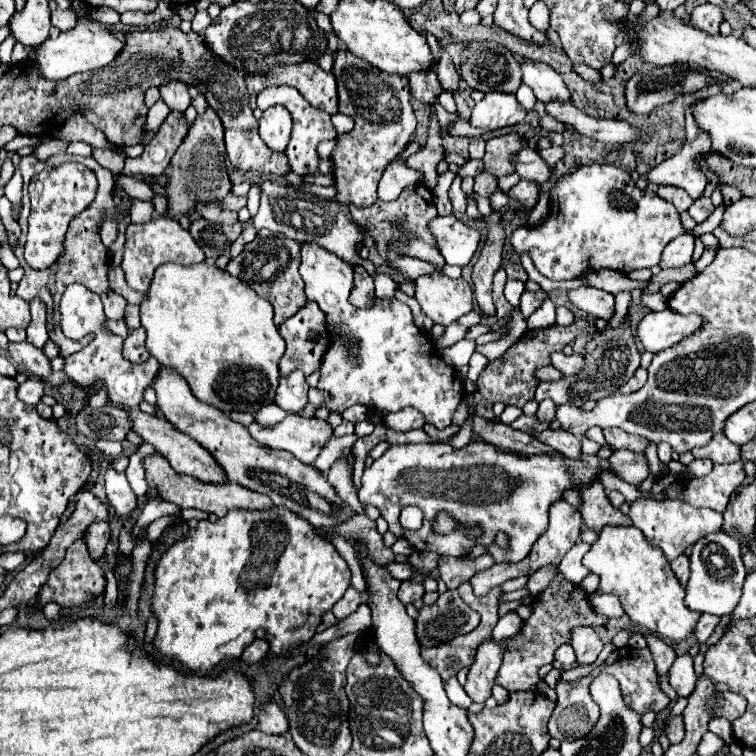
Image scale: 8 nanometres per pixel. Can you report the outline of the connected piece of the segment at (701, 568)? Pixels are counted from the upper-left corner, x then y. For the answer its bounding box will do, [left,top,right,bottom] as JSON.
[685,532,747,616]

